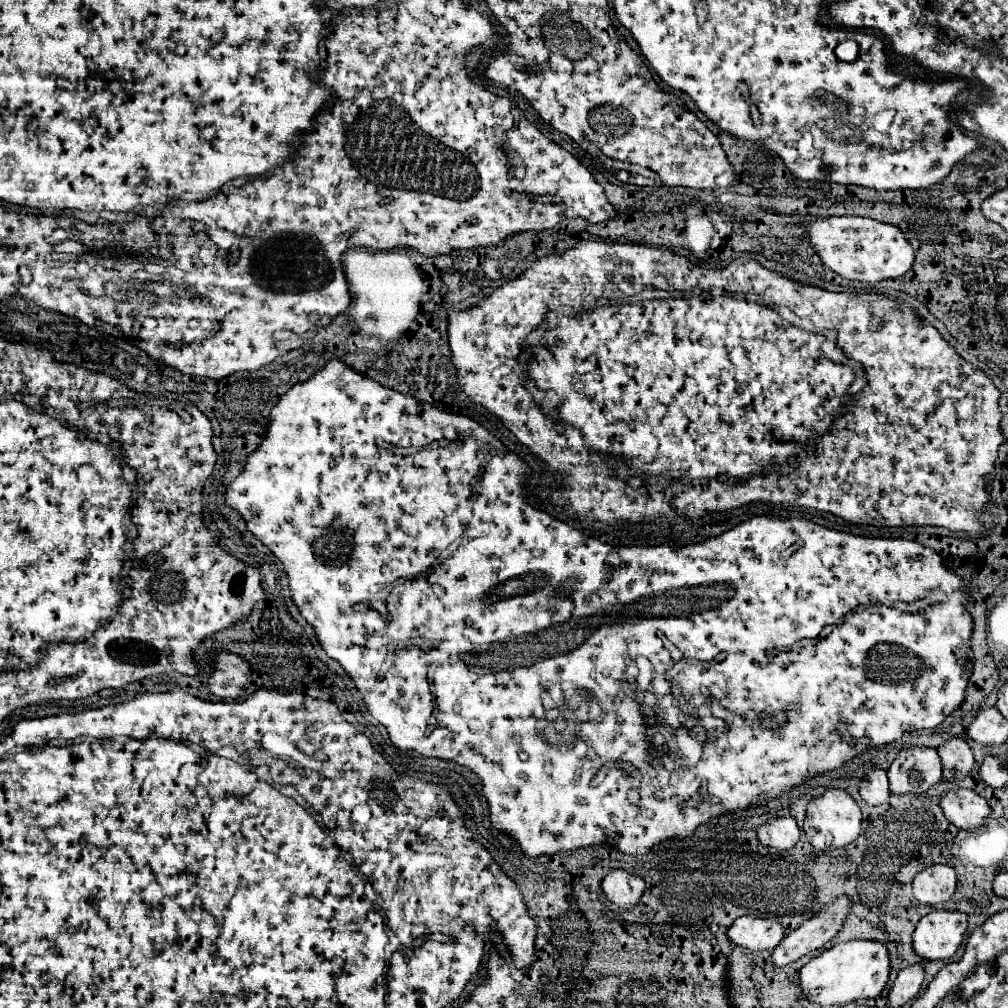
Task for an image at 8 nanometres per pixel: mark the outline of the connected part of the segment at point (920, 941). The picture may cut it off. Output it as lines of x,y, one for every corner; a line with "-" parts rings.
932,910
918,922
912,948
924,960
950,960
962,944
966,926
968,918
956,910

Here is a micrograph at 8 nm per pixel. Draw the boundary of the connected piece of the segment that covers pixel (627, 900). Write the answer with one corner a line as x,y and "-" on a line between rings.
610,870
602,880
604,896
622,910
632,910
640,902
644,888
646,884
640,876
632,876
624,870

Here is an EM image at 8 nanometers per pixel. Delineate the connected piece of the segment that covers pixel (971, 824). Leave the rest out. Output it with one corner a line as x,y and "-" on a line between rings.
956,788
948,792
940,798
938,804
944,810
948,822
970,832
982,828
986,818
990,816
990,804
986,802
986,798
968,788

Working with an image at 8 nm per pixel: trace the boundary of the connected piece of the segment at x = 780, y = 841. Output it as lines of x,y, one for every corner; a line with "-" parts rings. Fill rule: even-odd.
776,818
758,830
758,842
774,850
790,850
798,842
798,836
800,830
794,818

